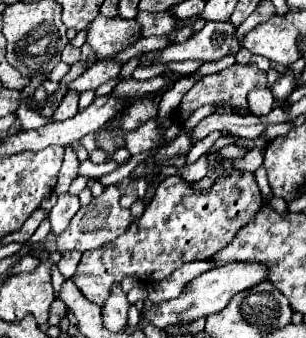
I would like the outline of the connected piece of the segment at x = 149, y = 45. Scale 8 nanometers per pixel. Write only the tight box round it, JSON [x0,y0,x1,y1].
[114,36,170,63]

